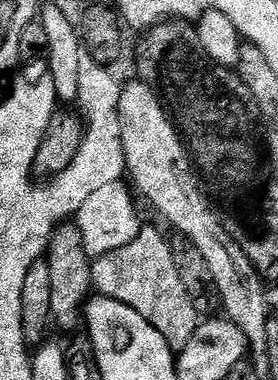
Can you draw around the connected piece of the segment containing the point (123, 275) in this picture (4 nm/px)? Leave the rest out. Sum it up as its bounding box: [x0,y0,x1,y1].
[91,226,195,344]

